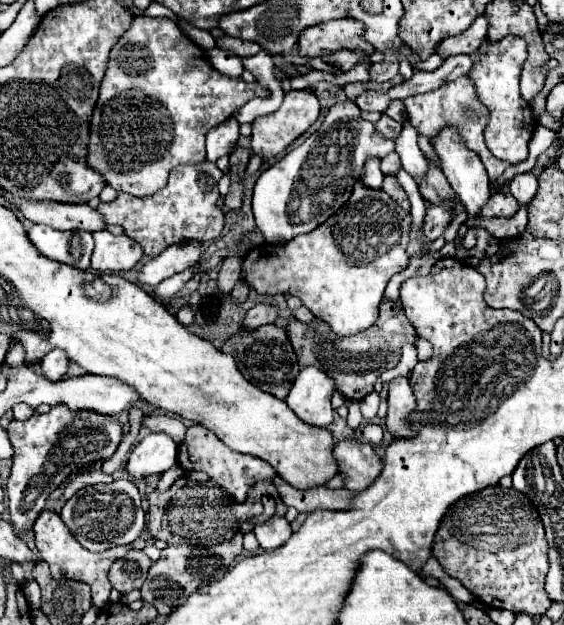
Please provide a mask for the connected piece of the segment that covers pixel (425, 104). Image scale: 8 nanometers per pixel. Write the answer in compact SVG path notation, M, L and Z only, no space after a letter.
M462 76L462 78L443 84L434 92L426 92L426 94L406 98L404 106L408 110L408 120L416 126L418 134L422 134L430 140L440 132L440 128L444 128L446 124L454 124L460 130L462 138L466 140L466 146L470 150L474 150L480 156L480 160L484 162L488 176L490 176L490 182L494 182L506 168L510 168L510 164L506 160L494 158L484 144L484 128L486 128L486 120L488 120L488 110L482 104L478 104L474 84L470 78Z

